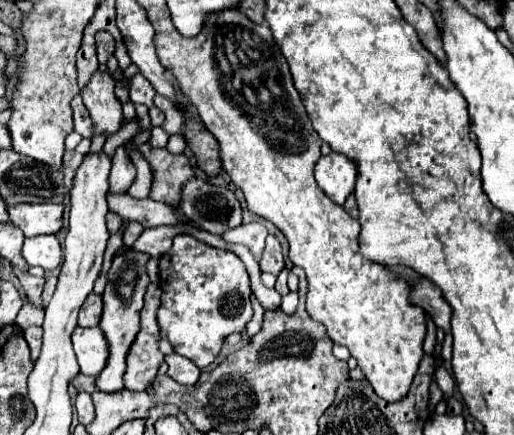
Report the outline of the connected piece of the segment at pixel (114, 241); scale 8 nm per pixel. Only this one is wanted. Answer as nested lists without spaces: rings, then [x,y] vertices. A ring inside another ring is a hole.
[[[119,229],[119,233],[115,233],[115,235],[109,237],[107,249],[105,249],[105,257],[103,257],[103,267],[101,267],[101,273],[99,273],[99,275],[105,275],[105,273],[107,273],[107,269],[109,269],[109,265],[111,265],[111,257],[115,255],[115,251],[119,251],[119,249],[123,247],[121,233],[123,233],[123,229]]]

